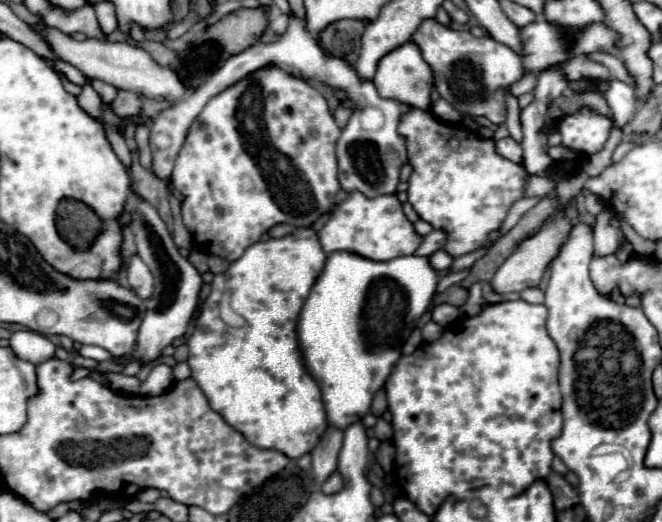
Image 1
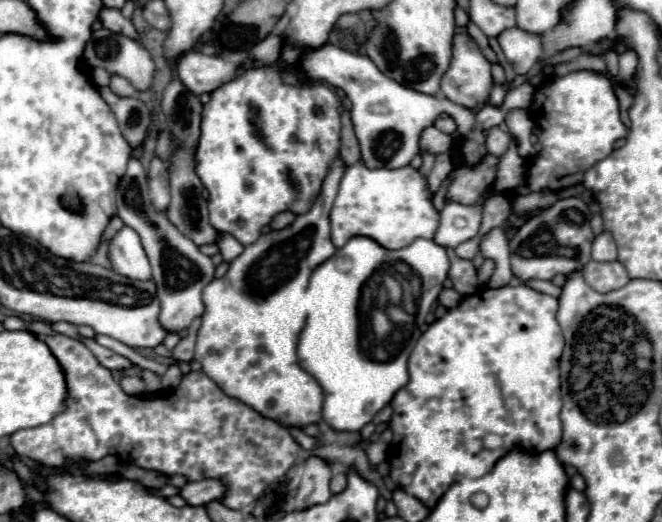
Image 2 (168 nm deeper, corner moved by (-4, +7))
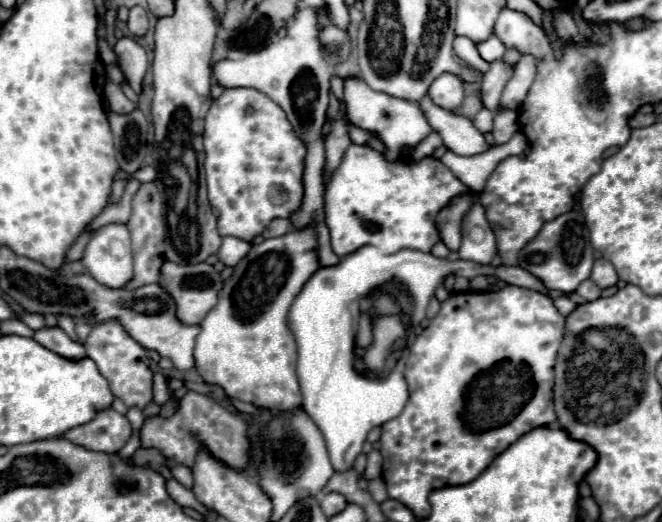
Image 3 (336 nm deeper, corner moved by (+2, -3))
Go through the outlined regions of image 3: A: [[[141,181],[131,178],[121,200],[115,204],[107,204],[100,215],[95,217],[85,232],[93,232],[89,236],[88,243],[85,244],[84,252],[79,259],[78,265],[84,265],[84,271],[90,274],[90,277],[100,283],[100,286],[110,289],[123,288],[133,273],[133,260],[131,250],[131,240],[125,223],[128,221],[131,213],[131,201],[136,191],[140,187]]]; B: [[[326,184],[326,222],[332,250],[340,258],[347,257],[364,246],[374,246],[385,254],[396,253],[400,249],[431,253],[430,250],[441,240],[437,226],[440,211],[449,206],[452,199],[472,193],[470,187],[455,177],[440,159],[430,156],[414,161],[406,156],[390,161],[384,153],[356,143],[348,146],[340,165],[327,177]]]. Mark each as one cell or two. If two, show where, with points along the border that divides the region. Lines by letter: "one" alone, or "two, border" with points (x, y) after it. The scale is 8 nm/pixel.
A: two, border (124, 224), (119, 222), (104, 223), (93, 232)
B: one

